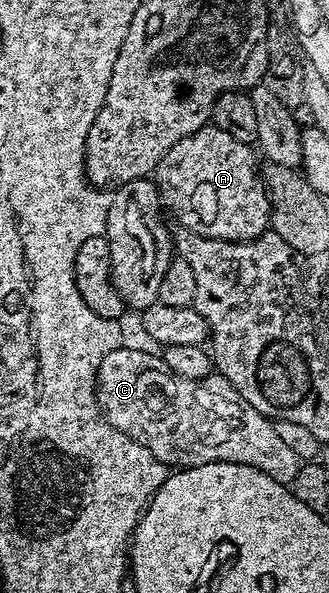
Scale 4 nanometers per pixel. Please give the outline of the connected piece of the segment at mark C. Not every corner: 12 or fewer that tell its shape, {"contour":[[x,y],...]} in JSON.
{"contour":[[127,345],[102,357],[105,421],[169,468],[302,461],[212,381]]}

